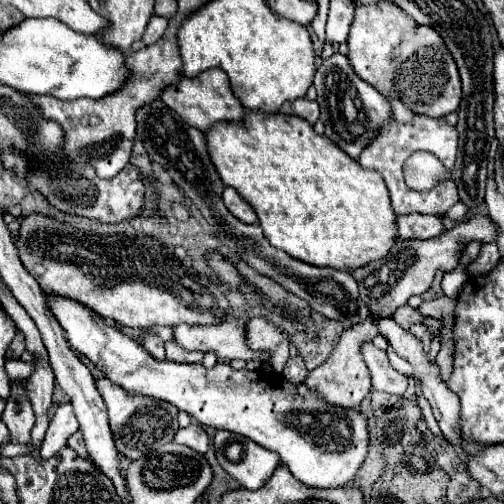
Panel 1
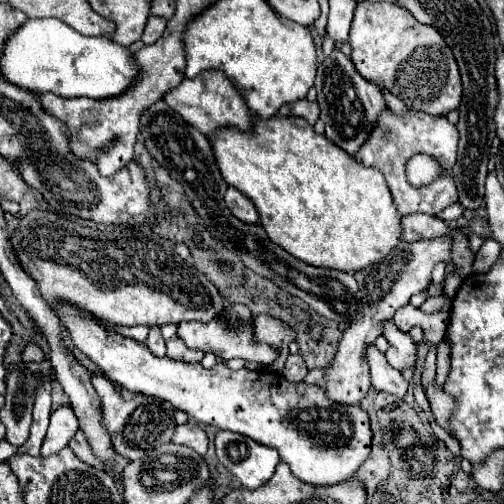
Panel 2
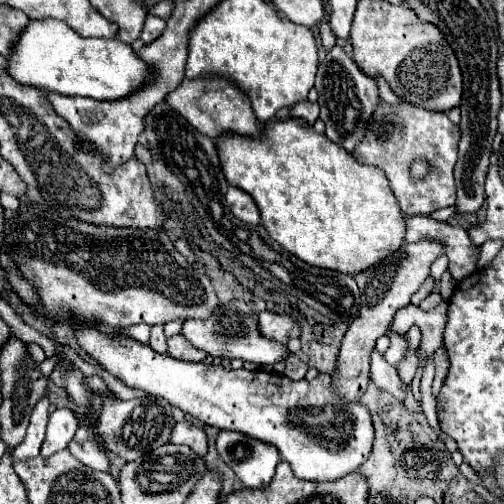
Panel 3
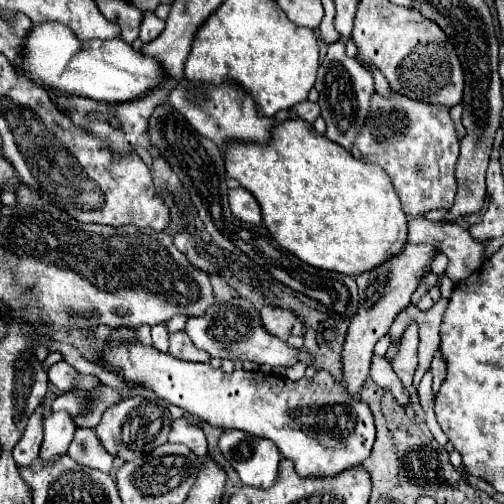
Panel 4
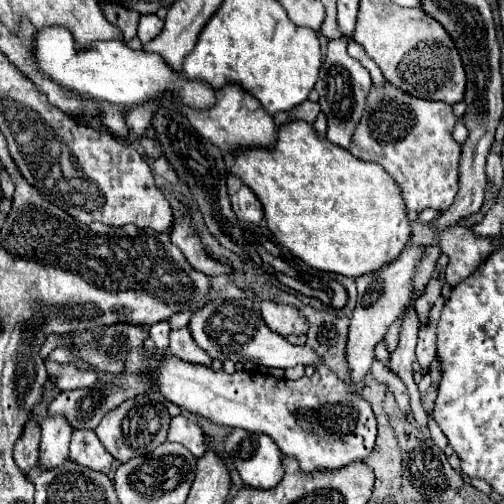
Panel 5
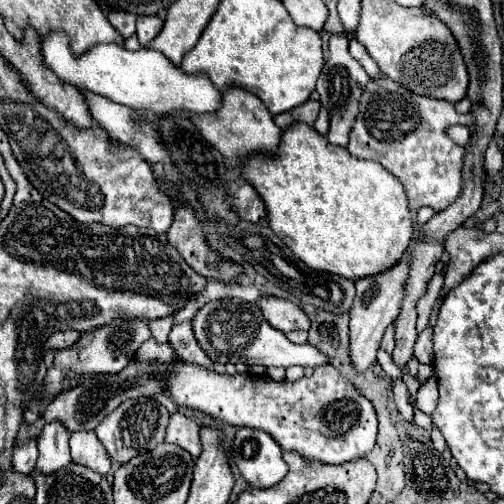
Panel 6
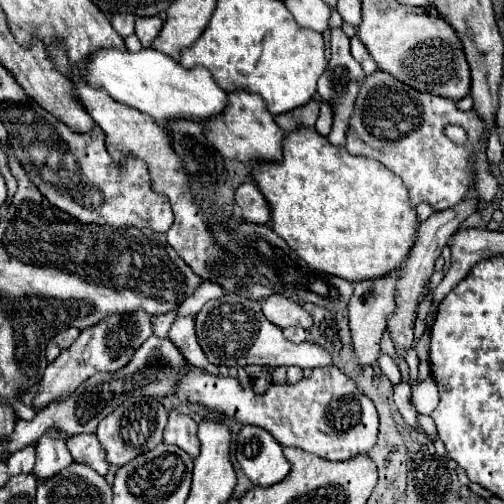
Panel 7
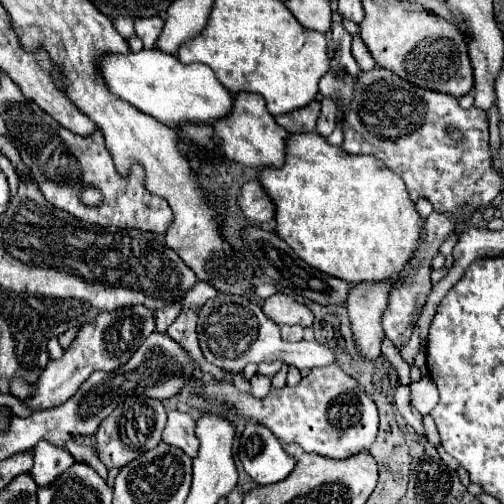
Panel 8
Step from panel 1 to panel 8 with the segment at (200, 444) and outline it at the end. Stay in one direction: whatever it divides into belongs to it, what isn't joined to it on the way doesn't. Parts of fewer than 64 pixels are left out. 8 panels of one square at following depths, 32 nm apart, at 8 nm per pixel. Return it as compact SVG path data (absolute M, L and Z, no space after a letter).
M170 410L166 428L162 432L162 440L184 450L190 458L194 458L198 454L198 438L194 434L194 426L196 426L196 422L190 414Z

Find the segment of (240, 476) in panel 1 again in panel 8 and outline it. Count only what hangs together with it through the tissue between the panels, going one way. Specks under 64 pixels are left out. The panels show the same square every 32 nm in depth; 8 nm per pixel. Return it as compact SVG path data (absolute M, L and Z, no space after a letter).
M248 422L240 436L238 456L246 474L266 486L284 480L296 466L296 460L284 452L280 440L258 422Z

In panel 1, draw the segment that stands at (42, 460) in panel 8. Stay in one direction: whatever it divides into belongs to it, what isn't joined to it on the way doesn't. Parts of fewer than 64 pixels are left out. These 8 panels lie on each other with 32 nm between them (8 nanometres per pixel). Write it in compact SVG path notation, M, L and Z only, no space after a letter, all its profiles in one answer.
M62 404L56 408L54 416L50 418L50 426L48 426L48 432L46 432L46 438L42 442L42 450L40 450L40 456L46 460L46 458L52 458L60 448L66 446L68 438L78 430L78 420L74 416L74 410L72 410L72 404Z

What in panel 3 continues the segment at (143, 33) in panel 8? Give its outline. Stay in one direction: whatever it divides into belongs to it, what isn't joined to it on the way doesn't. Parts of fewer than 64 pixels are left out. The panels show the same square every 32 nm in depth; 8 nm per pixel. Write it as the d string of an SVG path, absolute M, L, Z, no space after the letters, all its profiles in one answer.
M148 14L146 20L144 20L144 26L142 26L142 34L140 34L140 40L144 44L150 44L152 40L156 40L166 28L166 20L154 16L154 14Z

